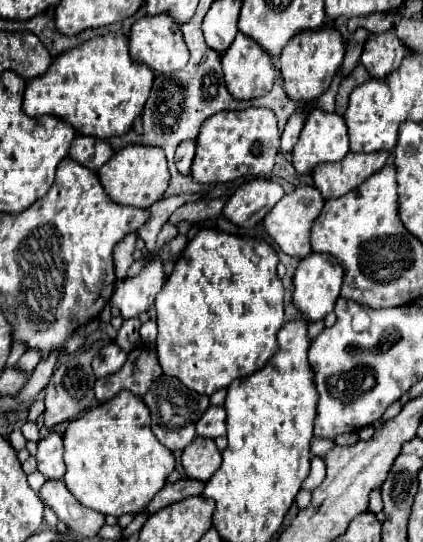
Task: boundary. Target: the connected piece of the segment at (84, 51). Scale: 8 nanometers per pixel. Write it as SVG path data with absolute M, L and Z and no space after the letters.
M108 32L60 54L42 76L28 80L22 106L32 116L52 114L64 118L78 134L112 138L130 130L148 100L152 80L154 74L146 64L132 62L128 38L118 32Z

